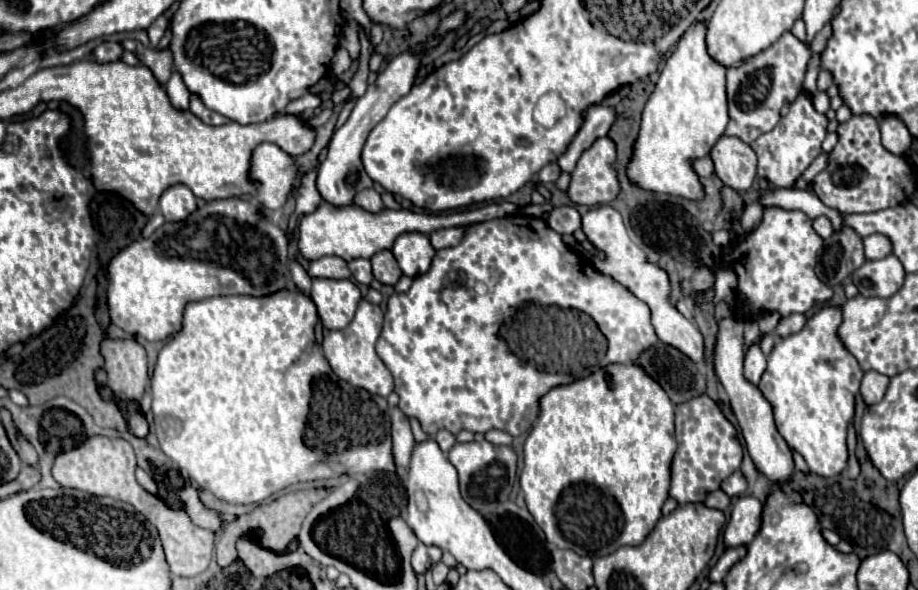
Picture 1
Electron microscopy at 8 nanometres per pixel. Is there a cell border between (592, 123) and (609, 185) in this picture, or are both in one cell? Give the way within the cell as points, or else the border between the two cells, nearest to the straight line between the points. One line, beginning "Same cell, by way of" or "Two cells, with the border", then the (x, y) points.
Two cells, with the border (570, 173), (575, 169), (581, 154), (588, 150), (597, 138), (607, 135)

